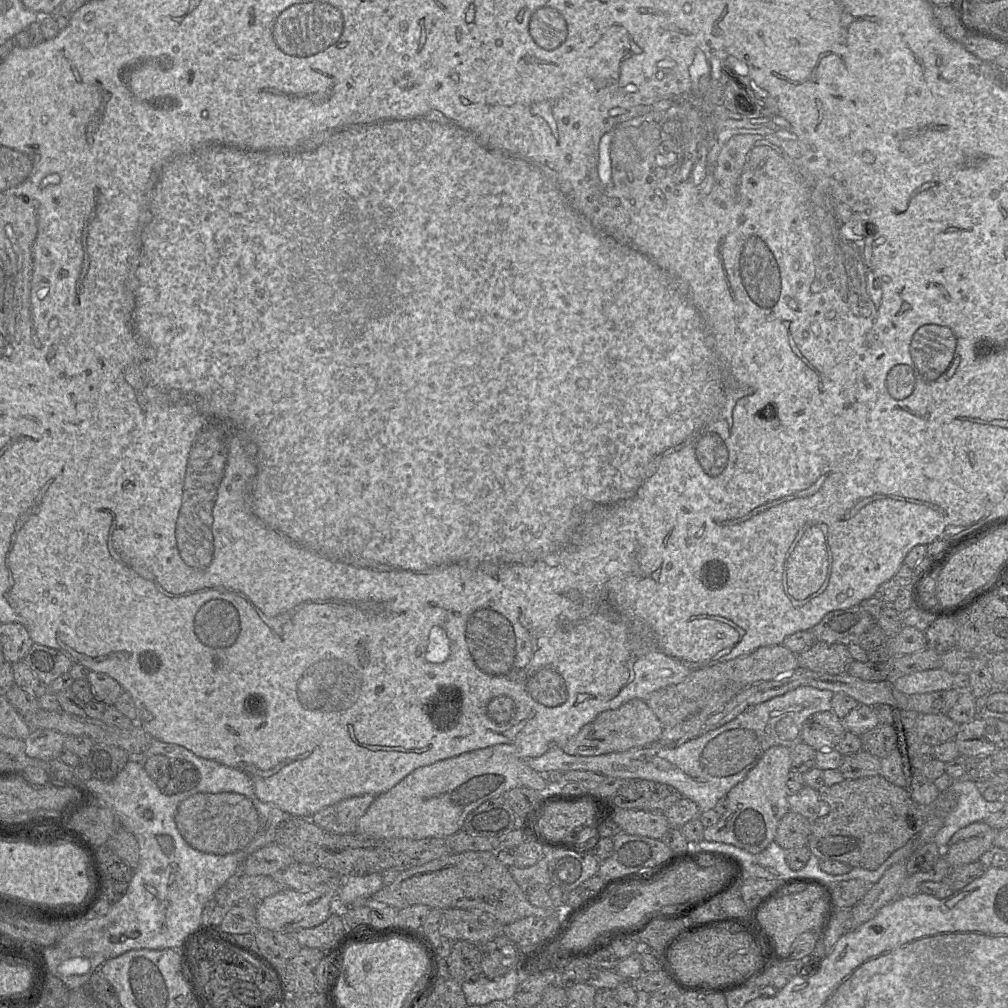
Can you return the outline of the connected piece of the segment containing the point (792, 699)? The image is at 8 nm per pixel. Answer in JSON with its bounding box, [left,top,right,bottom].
[525,686,834,811]

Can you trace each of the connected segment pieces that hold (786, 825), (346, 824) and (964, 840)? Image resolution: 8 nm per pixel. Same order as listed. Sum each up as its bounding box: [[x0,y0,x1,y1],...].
[[774,811,811,850],[310,794,378,834],[943,822,997,868]]

